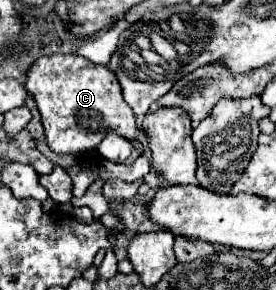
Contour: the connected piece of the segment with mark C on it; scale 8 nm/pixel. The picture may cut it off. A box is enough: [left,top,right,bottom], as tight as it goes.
[23,54,145,154]

